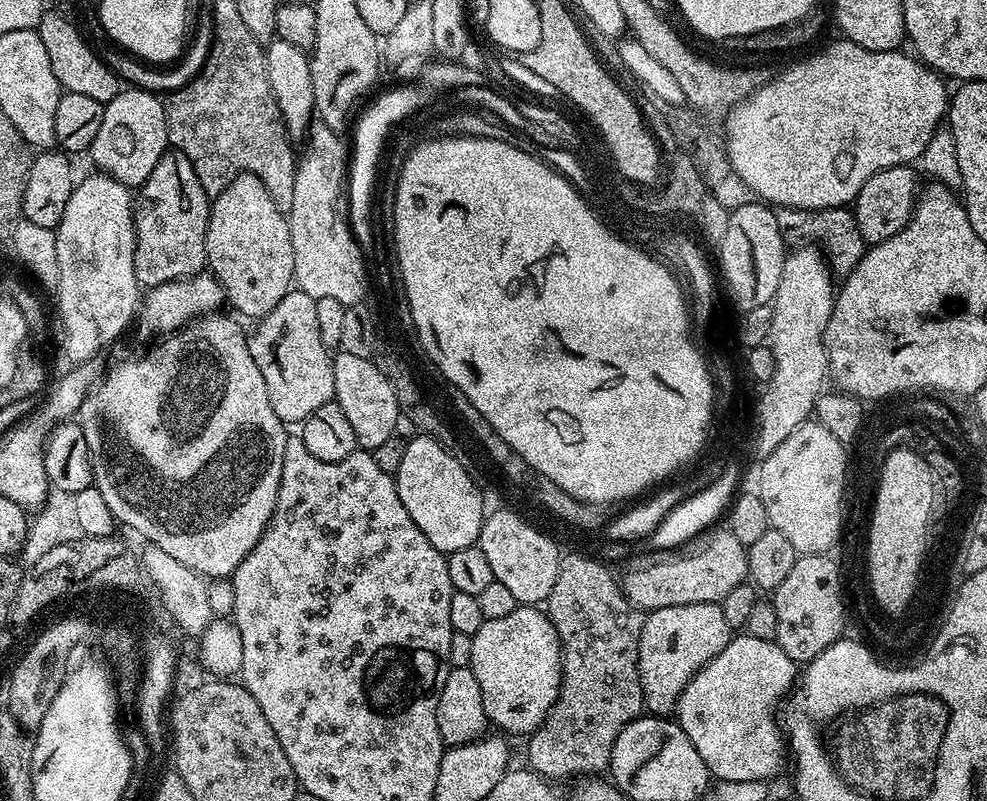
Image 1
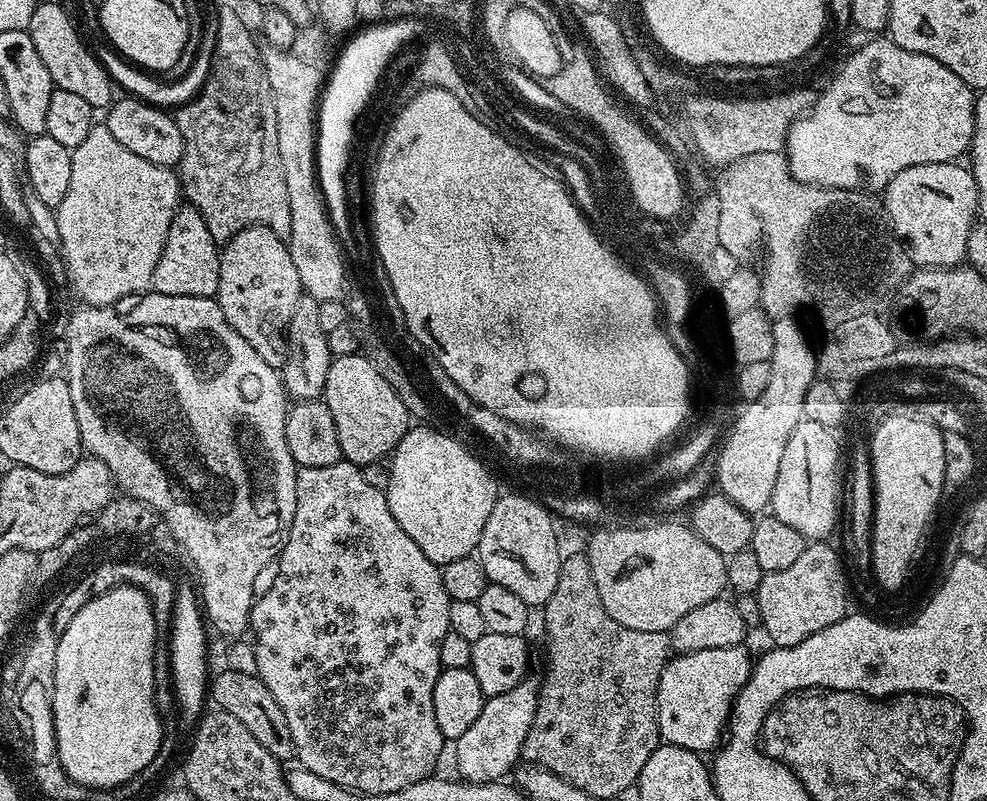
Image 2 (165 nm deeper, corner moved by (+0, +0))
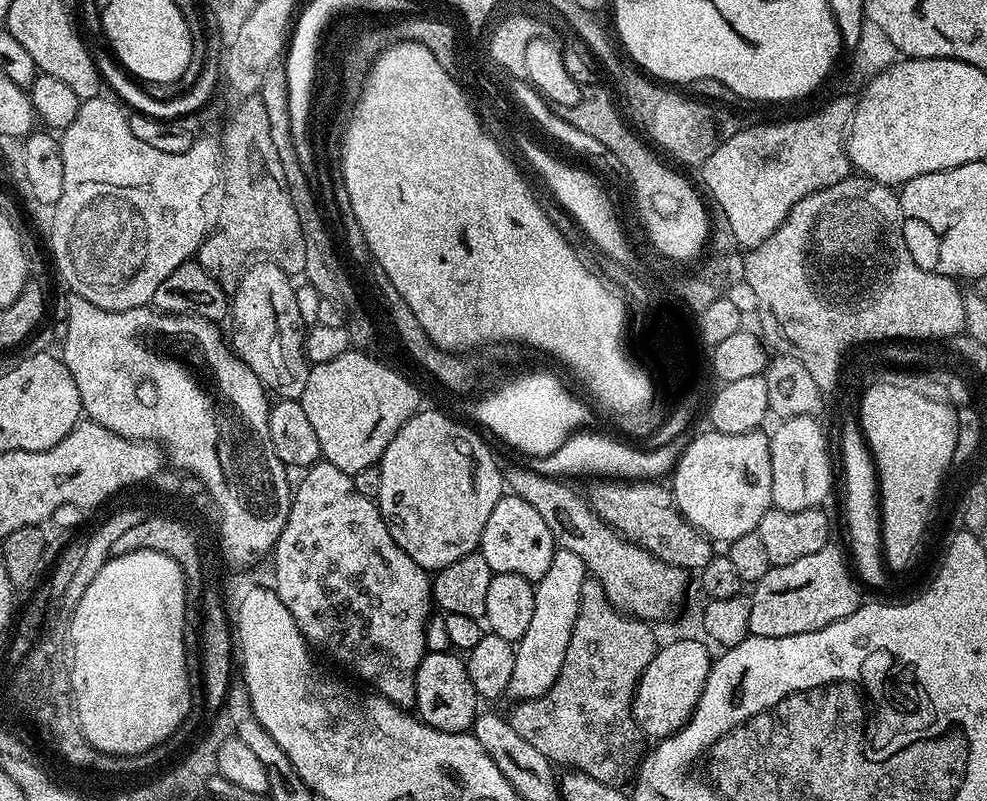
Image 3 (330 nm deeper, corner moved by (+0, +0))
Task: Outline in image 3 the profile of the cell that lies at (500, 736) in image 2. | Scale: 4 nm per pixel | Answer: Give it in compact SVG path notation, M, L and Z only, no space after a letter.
M557 547L550 567L540 580L535 581L534 614L530 626L520 640L515 641L516 657L514 674L510 674L507 695L513 701L533 700L546 692L558 678L562 662L566 658L566 646L570 646L570 634L574 634L574 622L578 622L578 606L582 598L582 586L589 579L588 567L570 550Z

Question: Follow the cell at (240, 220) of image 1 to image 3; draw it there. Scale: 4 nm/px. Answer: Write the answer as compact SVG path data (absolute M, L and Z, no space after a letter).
M252 262L241 271L240 281L236 283L230 296L230 320L236 325L230 332L230 344L237 356L264 383L269 393L282 400L299 400L302 390L306 390L306 378L310 367L304 356L305 329L300 328L300 300L292 289L293 281L278 265L271 262Z

